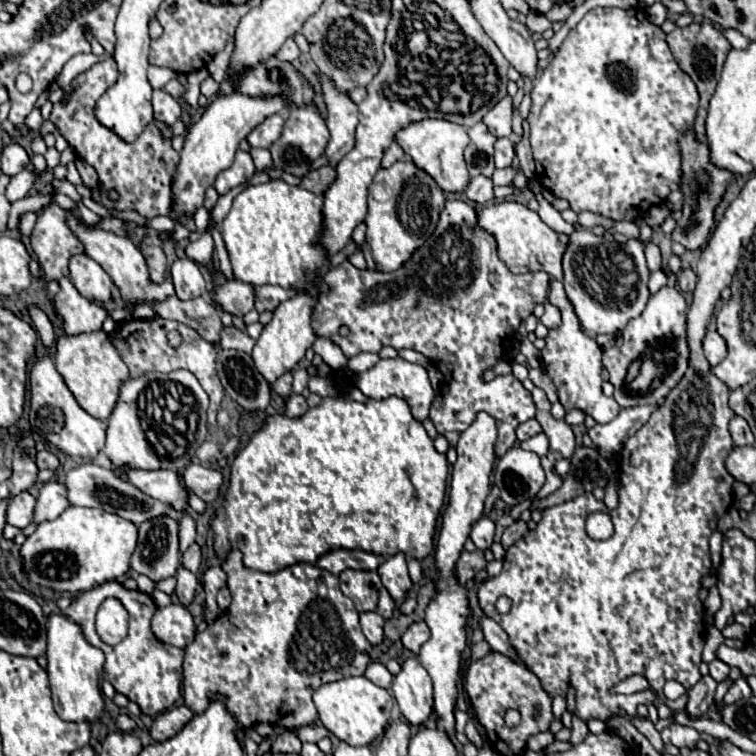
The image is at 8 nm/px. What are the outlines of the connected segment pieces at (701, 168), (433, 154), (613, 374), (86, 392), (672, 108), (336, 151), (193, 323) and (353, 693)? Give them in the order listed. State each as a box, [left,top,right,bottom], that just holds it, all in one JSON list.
[[671,131,731,249],[395,119,469,191],[603,287,689,407],[55,331,131,421],[529,7,699,221],[321,75,357,167],[153,295,223,345],[313,677,395,745]]

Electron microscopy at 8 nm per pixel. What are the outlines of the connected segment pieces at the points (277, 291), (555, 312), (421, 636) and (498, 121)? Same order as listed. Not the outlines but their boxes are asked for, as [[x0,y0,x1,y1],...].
[[253,285,299,313],[541,303,561,329],[401,621,431,655],[483,97,513,137]]

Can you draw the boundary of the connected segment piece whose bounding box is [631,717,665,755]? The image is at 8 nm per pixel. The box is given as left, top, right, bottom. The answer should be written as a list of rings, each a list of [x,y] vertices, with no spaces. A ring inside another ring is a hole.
[[[633,717],[631,719],[633,723],[635,723],[635,727],[651,741],[651,745],[657,749],[657,753],[659,755],[665,755],[665,743],[661,741],[661,735],[659,735],[659,731],[653,727],[653,723],[651,723],[651,719],[647,717],[647,719],[639,719],[639,717]]]

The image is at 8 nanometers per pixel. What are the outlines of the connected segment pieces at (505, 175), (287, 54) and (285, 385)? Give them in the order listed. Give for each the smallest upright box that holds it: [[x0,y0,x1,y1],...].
[[493,167,515,185],[277,37,301,61],[273,373,293,397]]

